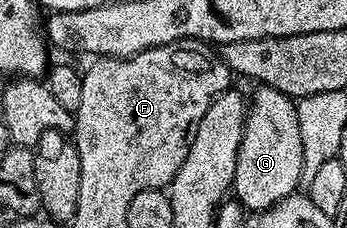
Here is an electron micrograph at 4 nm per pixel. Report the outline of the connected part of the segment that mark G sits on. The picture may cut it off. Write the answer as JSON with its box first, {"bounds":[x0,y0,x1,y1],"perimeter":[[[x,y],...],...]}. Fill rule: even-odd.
{"bounds":[232,88,302,212],"perimeter":[[[274,88],[257,89],[247,105],[232,182],[235,199],[252,212],[261,212],[283,196],[293,195],[300,188],[302,174],[302,130],[298,126],[297,101]]]}

